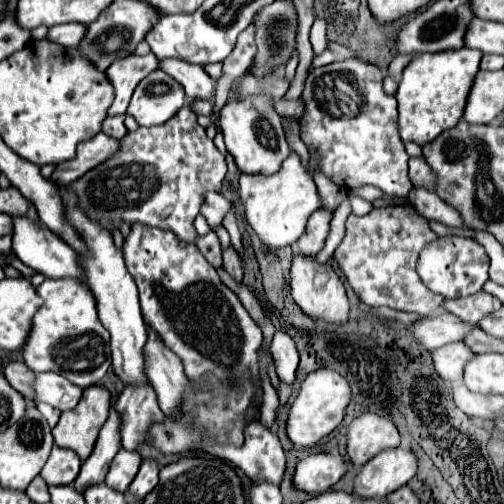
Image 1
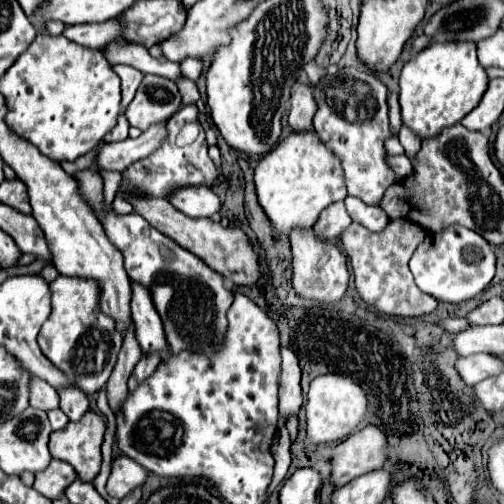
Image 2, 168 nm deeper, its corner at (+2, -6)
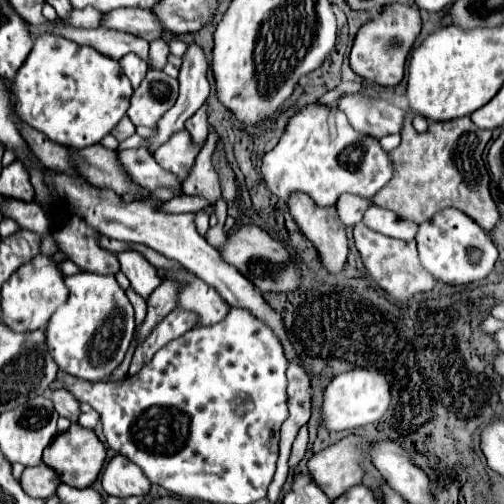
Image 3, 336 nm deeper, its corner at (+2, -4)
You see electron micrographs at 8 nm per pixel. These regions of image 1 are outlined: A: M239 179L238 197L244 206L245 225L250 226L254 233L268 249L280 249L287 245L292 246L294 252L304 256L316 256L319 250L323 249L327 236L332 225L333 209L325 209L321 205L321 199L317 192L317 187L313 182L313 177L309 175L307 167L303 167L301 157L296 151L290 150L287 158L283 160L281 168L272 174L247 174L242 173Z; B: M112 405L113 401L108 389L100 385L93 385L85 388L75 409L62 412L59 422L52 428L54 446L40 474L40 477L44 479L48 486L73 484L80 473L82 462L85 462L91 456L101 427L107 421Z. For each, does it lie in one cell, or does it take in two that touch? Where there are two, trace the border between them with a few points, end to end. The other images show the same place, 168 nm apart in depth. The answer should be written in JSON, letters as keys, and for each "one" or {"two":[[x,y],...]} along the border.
{"A":{"two":[[321,207],[317,208],[309,216],[303,232],[293,243],[293,246]]},"B":{"two":[[54,444],[62,448],[69,448],[82,461]]}}

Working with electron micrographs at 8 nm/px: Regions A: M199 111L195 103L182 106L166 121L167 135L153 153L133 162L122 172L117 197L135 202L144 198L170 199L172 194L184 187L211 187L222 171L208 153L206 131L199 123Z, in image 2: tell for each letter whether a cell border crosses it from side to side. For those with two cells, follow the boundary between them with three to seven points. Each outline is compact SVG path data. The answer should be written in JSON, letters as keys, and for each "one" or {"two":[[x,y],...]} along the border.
{"A":"one"}

